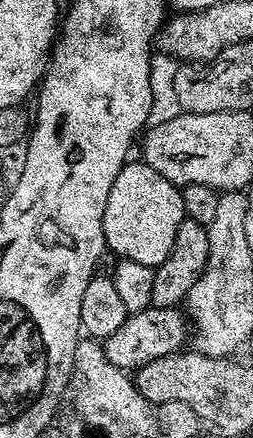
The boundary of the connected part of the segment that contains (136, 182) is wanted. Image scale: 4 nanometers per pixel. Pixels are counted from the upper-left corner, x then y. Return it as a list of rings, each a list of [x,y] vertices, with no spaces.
[[[128,161],[121,173],[117,173],[117,181],[113,181],[113,189],[109,189],[109,201],[105,201],[103,228],[107,247],[115,250],[119,259],[159,267],[165,257],[169,257],[173,241],[177,241],[177,229],[183,218],[182,190],[149,164]]]

